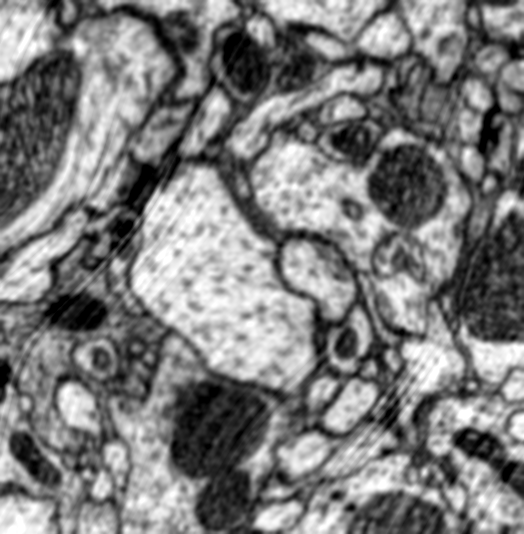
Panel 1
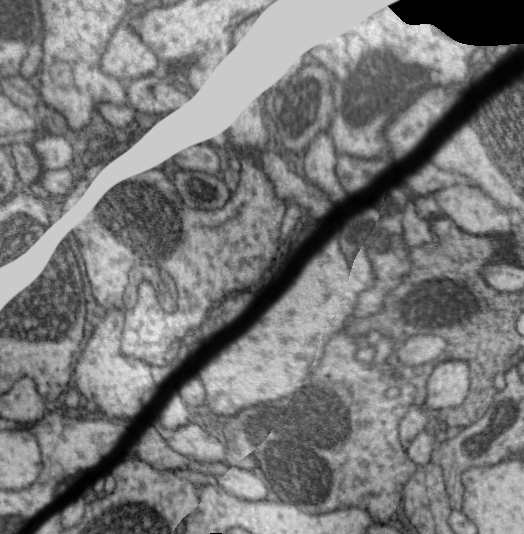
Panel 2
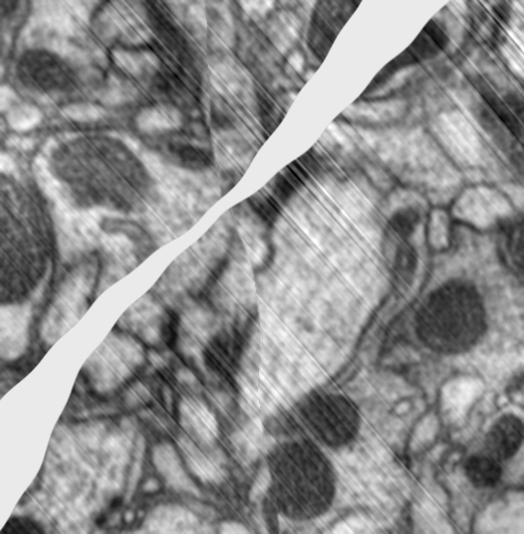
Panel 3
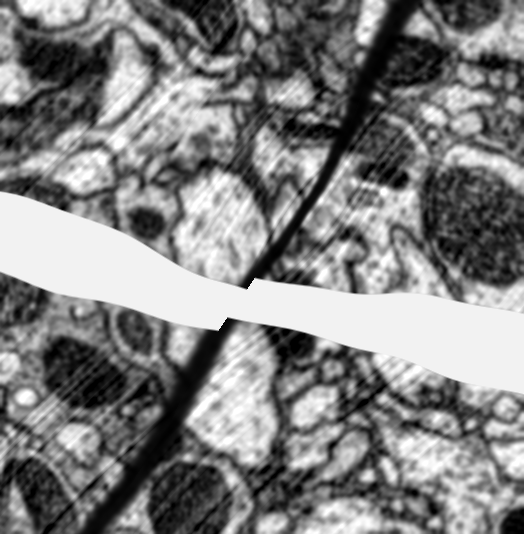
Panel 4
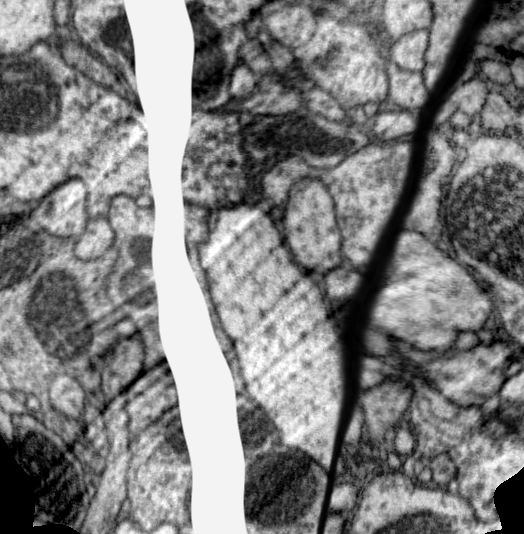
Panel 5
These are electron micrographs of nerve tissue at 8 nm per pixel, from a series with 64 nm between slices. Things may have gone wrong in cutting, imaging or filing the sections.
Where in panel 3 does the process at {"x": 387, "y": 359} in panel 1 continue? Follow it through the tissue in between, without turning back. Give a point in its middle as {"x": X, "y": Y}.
{"x": 138, "y": 394}

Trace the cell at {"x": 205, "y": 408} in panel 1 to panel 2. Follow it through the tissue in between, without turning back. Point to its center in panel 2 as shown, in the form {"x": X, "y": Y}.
{"x": 329, "y": 444}

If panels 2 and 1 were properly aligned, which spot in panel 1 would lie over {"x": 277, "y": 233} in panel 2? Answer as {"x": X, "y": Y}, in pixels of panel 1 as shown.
{"x": 249, "y": 181}

